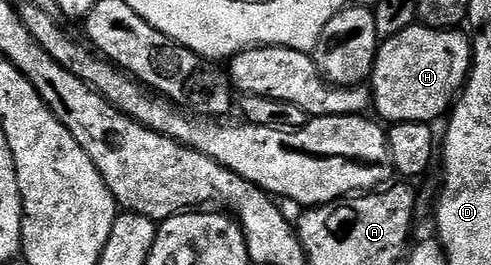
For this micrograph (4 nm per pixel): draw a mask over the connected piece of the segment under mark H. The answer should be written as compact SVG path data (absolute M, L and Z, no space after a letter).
M416 25L397 33L397 37L382 40L369 80L374 114L380 120L388 119L391 125L434 124L443 114L444 118L473 67L473 43L463 33L459 29L438 31Z

